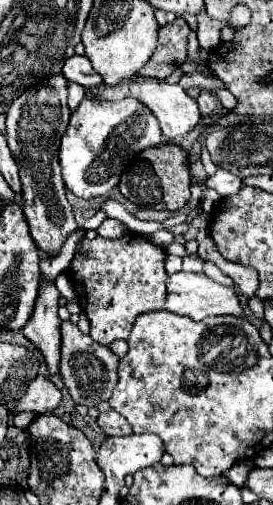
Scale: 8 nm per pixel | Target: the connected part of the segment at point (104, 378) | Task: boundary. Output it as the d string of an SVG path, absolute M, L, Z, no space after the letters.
M71 321L61 323L61 377L75 403L93 407L99 401L109 401L111 391L119 381L119 357L105 345L93 343L89 335L83 335Z

